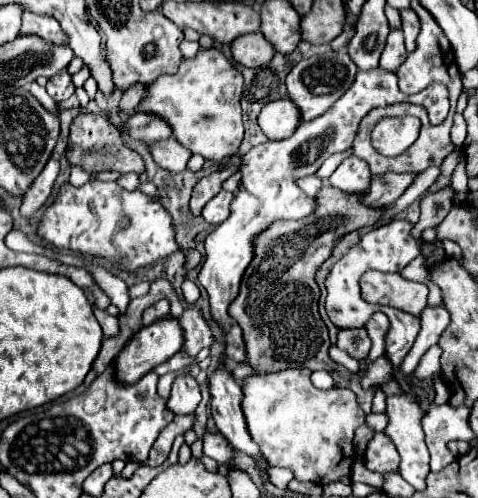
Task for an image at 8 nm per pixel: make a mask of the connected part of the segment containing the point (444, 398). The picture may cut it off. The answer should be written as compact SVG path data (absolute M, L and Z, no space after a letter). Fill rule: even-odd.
M441 379L433 381L433 389L435 389L435 399L433 399L435 405L441 405L441 403L449 401L449 387L445 387L445 383Z

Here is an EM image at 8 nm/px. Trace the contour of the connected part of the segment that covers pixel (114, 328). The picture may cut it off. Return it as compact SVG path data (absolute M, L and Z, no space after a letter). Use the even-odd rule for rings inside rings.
M95 309L95 317L97 317L99 325L103 327L103 337L117 337L119 335L121 327L119 327L117 317L113 317L113 315L105 313L105 311L99 311L99 309Z

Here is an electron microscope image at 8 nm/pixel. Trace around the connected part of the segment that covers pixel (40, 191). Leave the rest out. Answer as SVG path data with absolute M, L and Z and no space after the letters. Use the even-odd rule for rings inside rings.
M49 159L47 165L43 167L43 171L39 173L39 177L37 177L37 179L33 181L33 185L29 187L29 193L25 193L25 197L23 197L21 213L23 213L25 217L35 215L35 211L39 211L39 209L47 203L57 173L59 173L59 163L57 163L55 159Z

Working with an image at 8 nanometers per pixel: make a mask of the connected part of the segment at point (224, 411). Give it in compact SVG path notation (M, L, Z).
M219 367L211 375L209 387L211 387L211 415L215 419L219 433L235 449L249 455L255 461L255 467L261 475L267 475L269 463L261 453L261 449L257 447L257 443L253 443L245 423L245 415L241 411L243 389L233 381L227 367Z

